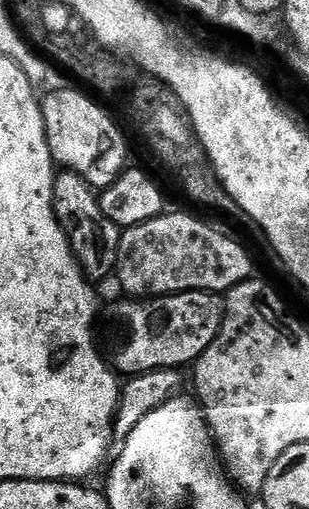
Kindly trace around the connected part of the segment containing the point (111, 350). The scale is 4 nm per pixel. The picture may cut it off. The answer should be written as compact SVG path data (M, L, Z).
M178 291L175 295L160 295L157 299L143 299L139 301L133 297L126 297L123 298L123 300L123 303L116 304L110 311L110 324L106 327L106 343L104 339L104 351L108 356L108 362L110 366L114 368L115 372L122 377L143 375L149 371L155 371L156 369L168 369L169 367L182 369L185 368L185 363L187 363L187 365L197 363L198 359L204 353L204 349L208 349L208 345L212 345L212 341L216 341L218 330L222 324L222 308L224 306L223 300L215 297L208 291Z

